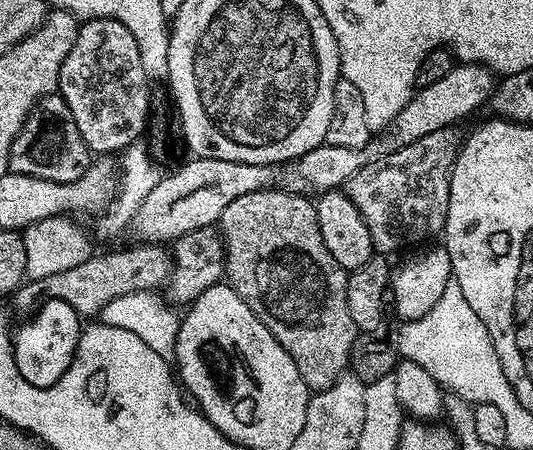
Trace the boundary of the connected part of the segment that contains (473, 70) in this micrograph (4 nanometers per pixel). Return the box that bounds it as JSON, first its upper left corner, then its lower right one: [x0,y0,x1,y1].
[283,63,498,197]

